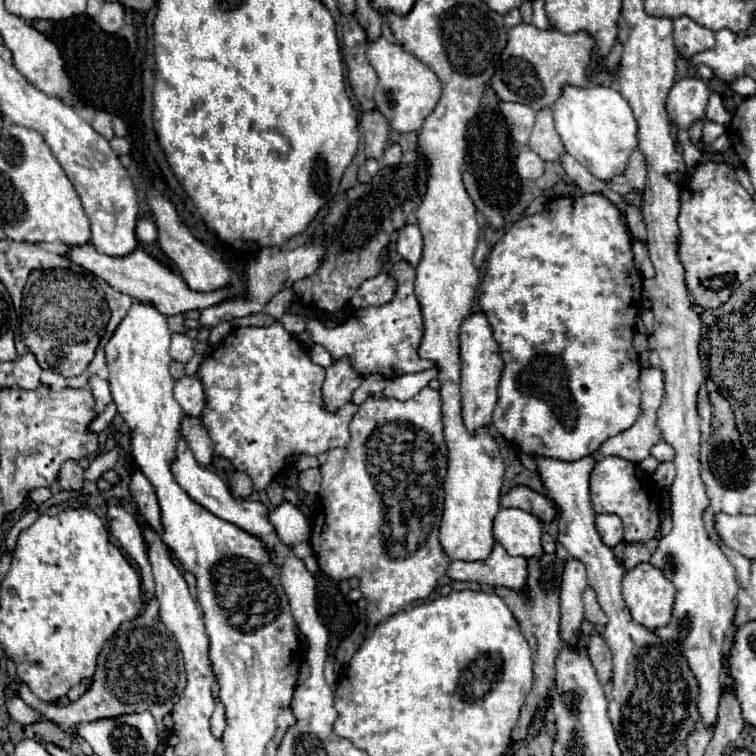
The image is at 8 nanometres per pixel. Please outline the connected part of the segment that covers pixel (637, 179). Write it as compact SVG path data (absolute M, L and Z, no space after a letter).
M634 150L626 172L622 176L614 176L612 180L608 180L606 186L624 196L632 190L642 192L644 190L644 180L646 180L646 158L640 150Z

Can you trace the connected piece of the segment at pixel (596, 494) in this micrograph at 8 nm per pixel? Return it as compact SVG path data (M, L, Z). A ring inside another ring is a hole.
M604 456L596 462L590 476L590 498L596 514L618 514L624 522L624 542L626 544L646 544L652 546L656 532L660 528L660 508L658 496L652 502L646 488L642 486L638 466L630 460Z

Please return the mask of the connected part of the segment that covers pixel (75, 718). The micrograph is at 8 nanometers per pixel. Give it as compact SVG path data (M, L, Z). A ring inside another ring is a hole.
M152 600L148 604L146 610L142 610L134 620L124 622L114 634L112 638L104 644L102 652L98 654L98 668L94 674L94 682L88 688L88 692L84 696L80 696L76 702L70 702L68 706L58 706L58 704L46 704L40 698L36 698L30 688L21 682L16 674L14 663L8 659L7 671L9 676L20 682L18 694L28 706L32 706L40 716L44 716L46 720L56 722L60 728L64 728L66 732L76 732L76 724L78 722L90 722L90 720L98 720L98 718L114 718L114 716L122 716L122 714L132 714L132 712L146 712L150 710L150 714L156 718L156 722L162 720L164 714L172 712L174 702L176 702L176 686L178 686L178 696L184 688L184 662L182 662L182 652L178 648L178 642L174 638L174 634L170 634L170 630L166 630L166 626L162 624L160 616L158 616L158 602Z

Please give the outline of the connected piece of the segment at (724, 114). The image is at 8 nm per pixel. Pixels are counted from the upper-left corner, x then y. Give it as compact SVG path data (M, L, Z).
M712 92L712 96L710 96L708 108L706 108L706 118L708 118L710 122L718 122L718 124L724 124L724 126L728 126L730 118L732 118L730 112L724 108L722 98L720 98L716 92Z

